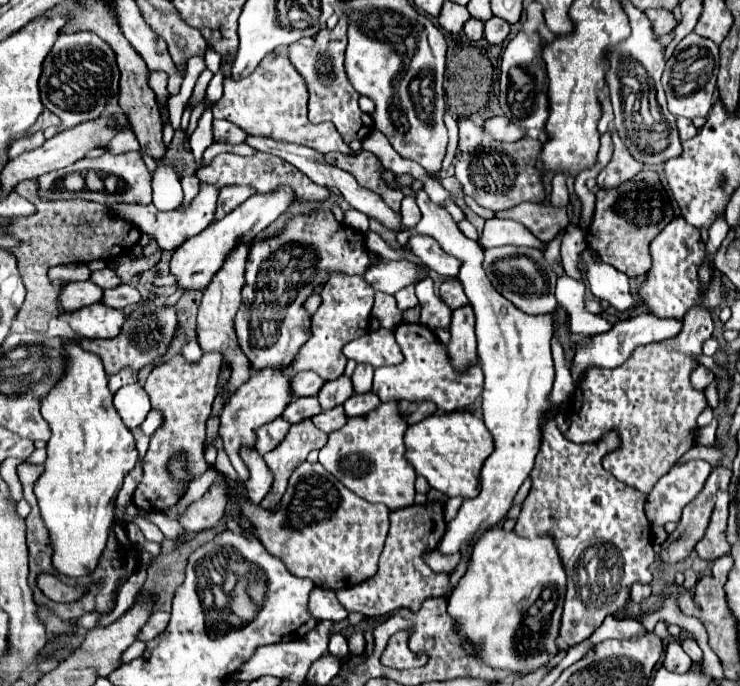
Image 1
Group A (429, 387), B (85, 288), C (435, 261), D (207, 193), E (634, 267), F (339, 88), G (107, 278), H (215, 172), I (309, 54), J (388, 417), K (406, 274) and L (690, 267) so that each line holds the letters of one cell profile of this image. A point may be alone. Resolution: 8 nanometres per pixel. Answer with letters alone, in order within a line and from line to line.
A
B
C
D
E
F I
G
H
J
K
L

